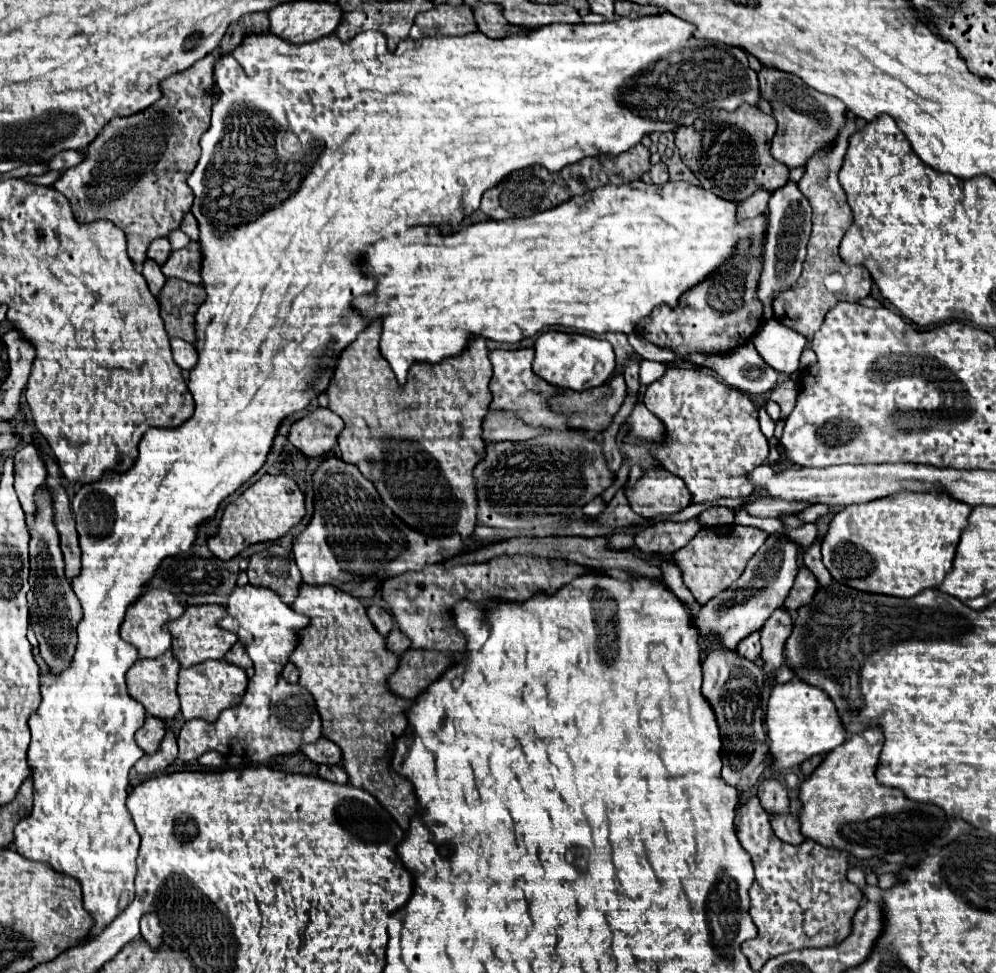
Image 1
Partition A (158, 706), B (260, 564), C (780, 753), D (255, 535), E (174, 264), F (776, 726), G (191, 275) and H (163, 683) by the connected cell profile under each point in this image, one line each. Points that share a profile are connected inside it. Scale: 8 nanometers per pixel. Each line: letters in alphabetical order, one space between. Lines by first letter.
A H
B
C F
D
E G

